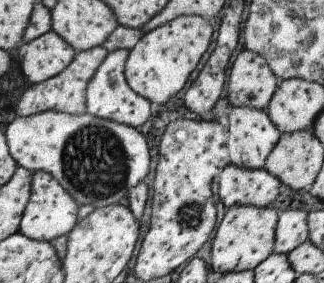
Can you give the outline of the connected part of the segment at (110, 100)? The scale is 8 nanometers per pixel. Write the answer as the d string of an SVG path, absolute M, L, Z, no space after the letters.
M126 49L109 52L94 76L90 79L86 89L86 110L91 115L113 120L134 128L141 128L147 124L150 112L154 112L153 104L145 97L130 88L125 78L125 64L129 56Z

